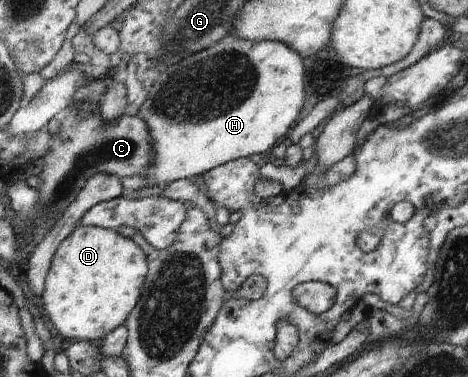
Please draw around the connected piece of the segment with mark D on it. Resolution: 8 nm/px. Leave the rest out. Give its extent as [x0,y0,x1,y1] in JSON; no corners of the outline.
[40,225,148,340]

